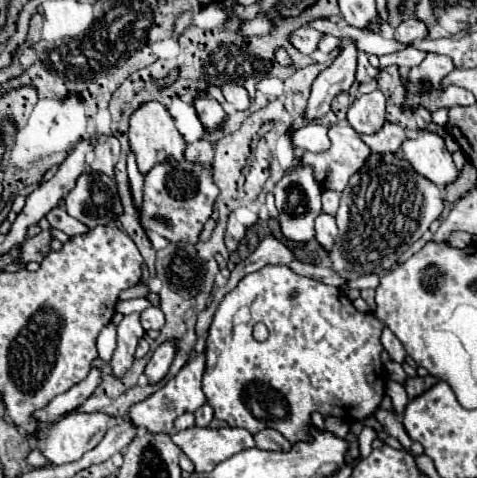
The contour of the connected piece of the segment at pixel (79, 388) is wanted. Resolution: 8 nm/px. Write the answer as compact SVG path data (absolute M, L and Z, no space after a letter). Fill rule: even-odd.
M91 368L89 376L85 380L75 384L65 394L59 394L57 398L53 398L45 408L37 410L33 414L33 418L39 420L39 422L53 422L53 420L57 420L63 414L69 414L69 412L77 410L95 392L95 388L99 384L101 384L101 370L99 368Z

